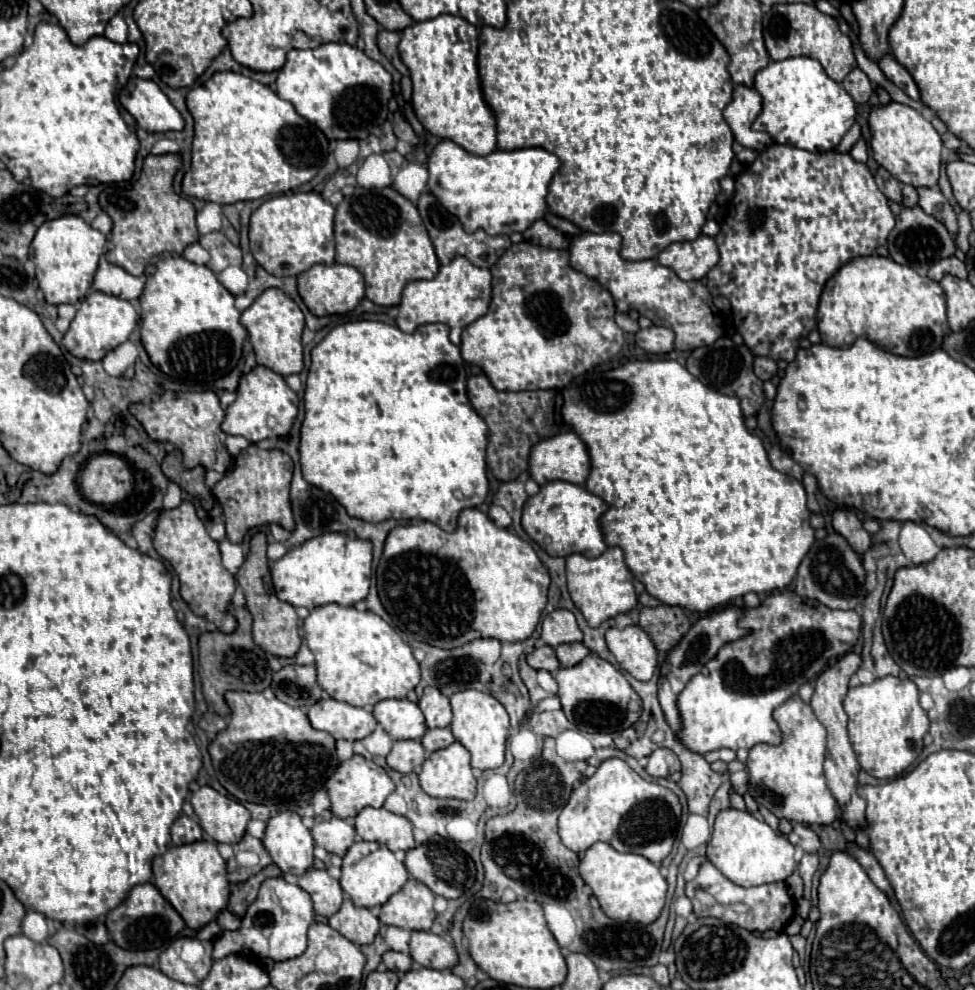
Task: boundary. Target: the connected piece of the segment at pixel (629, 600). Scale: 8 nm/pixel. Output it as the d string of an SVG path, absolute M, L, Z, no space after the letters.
M607 548L597 558L587 558L583 554L567 556L567 586L569 586L571 600L583 612L583 616L591 628L597 628L603 620L629 612L637 606L633 574L629 572L627 564L623 560L621 548Z

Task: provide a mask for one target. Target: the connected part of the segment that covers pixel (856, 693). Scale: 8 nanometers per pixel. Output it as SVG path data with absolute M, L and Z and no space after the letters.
M885 676L867 686L849 688L843 706L849 716L849 740L859 766L867 774L889 780L905 772L917 760L929 730L929 718L919 706L919 690L913 680Z

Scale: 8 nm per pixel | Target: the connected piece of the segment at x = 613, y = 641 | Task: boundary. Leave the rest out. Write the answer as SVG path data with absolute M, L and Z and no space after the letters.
M613 626L607 630L605 640L621 670L629 672L641 682L649 682L653 678L659 664L659 654L655 642L641 626Z

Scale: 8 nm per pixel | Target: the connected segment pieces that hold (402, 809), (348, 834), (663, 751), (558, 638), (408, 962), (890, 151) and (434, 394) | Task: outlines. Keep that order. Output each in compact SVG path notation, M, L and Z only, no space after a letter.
M395 786L393 794L385 800L385 808L387 808L389 812L393 812L393 814L405 814L405 812L407 812L407 804L405 804L405 800L397 794L397 786Z
M331 816L327 820L317 822L311 828L311 834L319 846L323 846L329 854L337 856L343 856L355 842L355 826L339 816Z
M657 748L649 756L649 764L645 768L653 778L667 778L673 770L679 770L679 758L669 748Z
M553 610L551 614L545 616L541 628L543 628L541 638L553 648L559 644L583 640L583 632L579 630L571 610Z
M385 952L383 956L383 964L393 970L393 972L409 972L413 968L413 960L409 954L401 954L401 952Z
M891 102L887 106L879 106L869 116L871 128L871 148L873 158L899 182L915 186L915 188L933 188L939 182L941 174L941 150L943 140L935 132L929 120L923 118L921 112L909 108L899 102Z
M360 320L347 322L341 326L335 326L313 350L311 350L311 368L307 376L307 388L305 388L305 420L301 426L301 470L303 478L333 494L347 510L349 516L361 518L365 522L385 522L385 520L427 520L437 526L441 526L445 532L453 532L457 528L457 516L465 508L481 506L489 494L489 480L487 480L487 442L489 442L489 428L485 420L475 412L467 398L467 372L465 362L461 358L461 352L455 344L449 340L449 326L445 324L425 324L413 334L401 332L397 326L391 326L380 321Z

